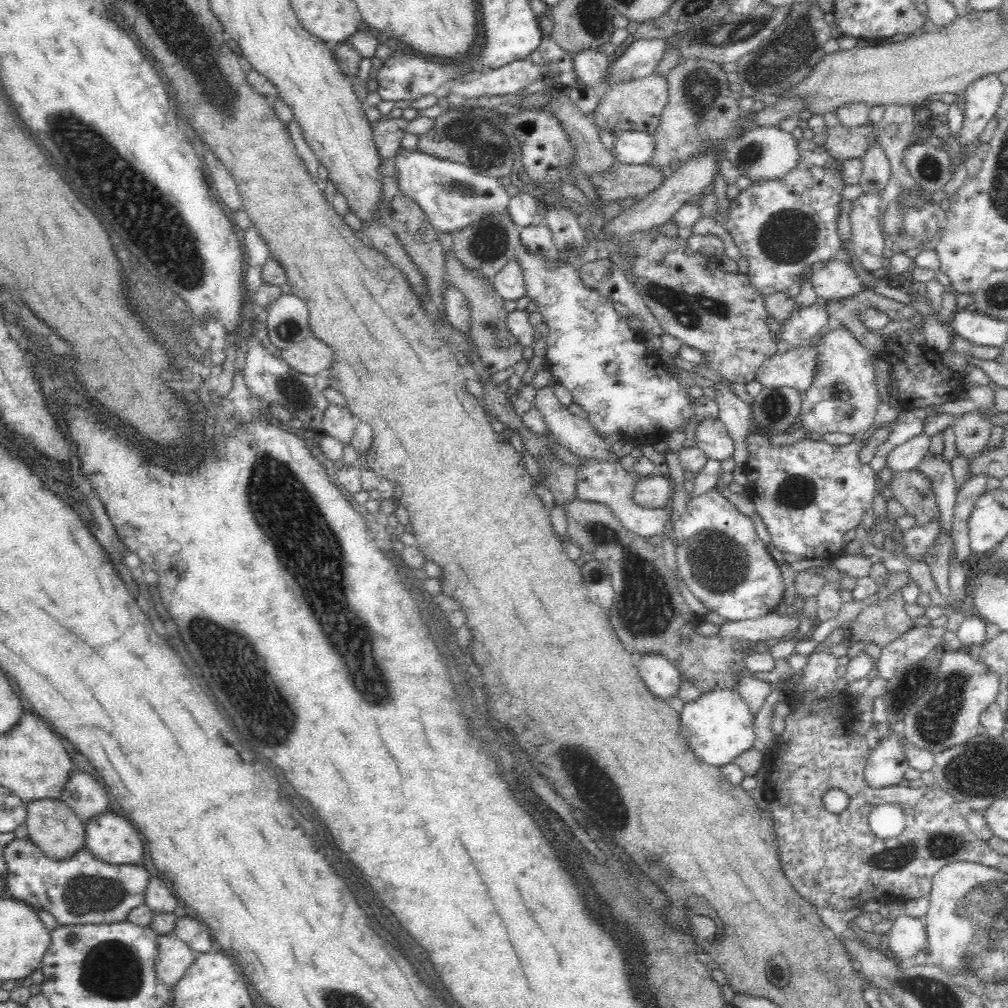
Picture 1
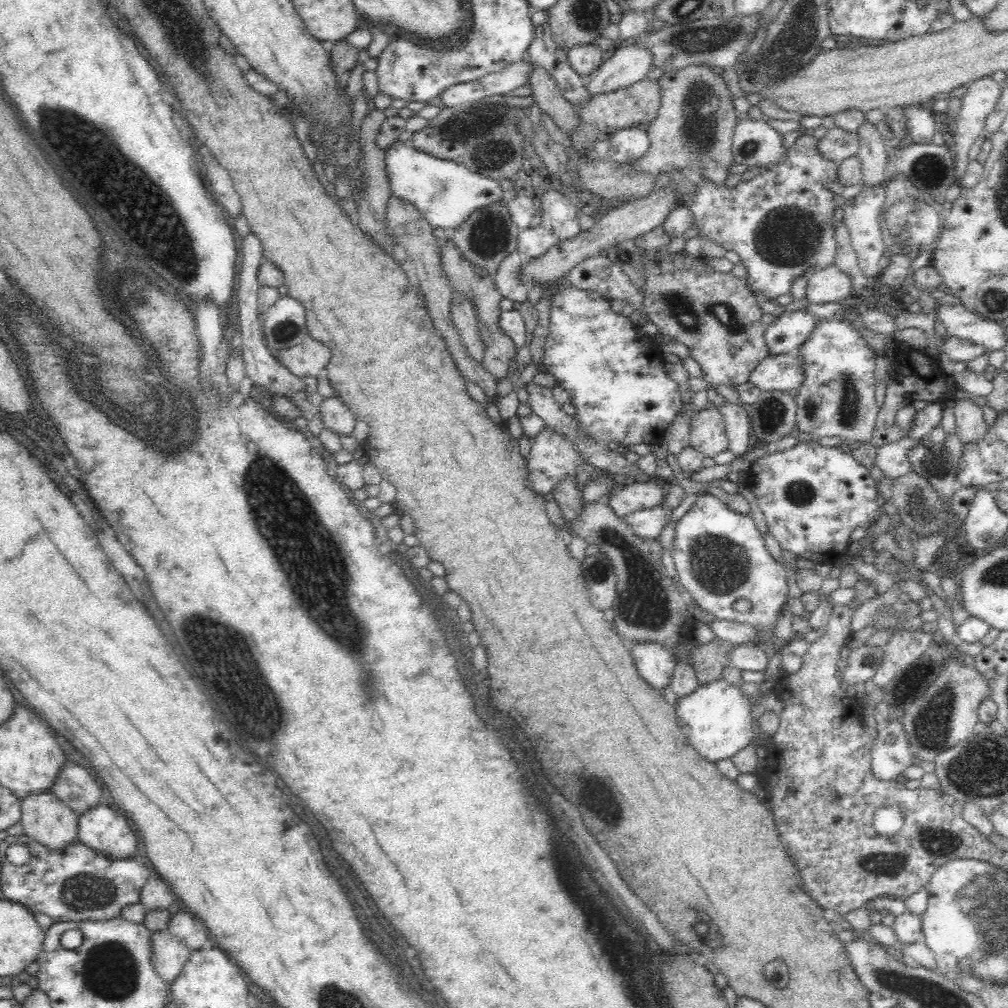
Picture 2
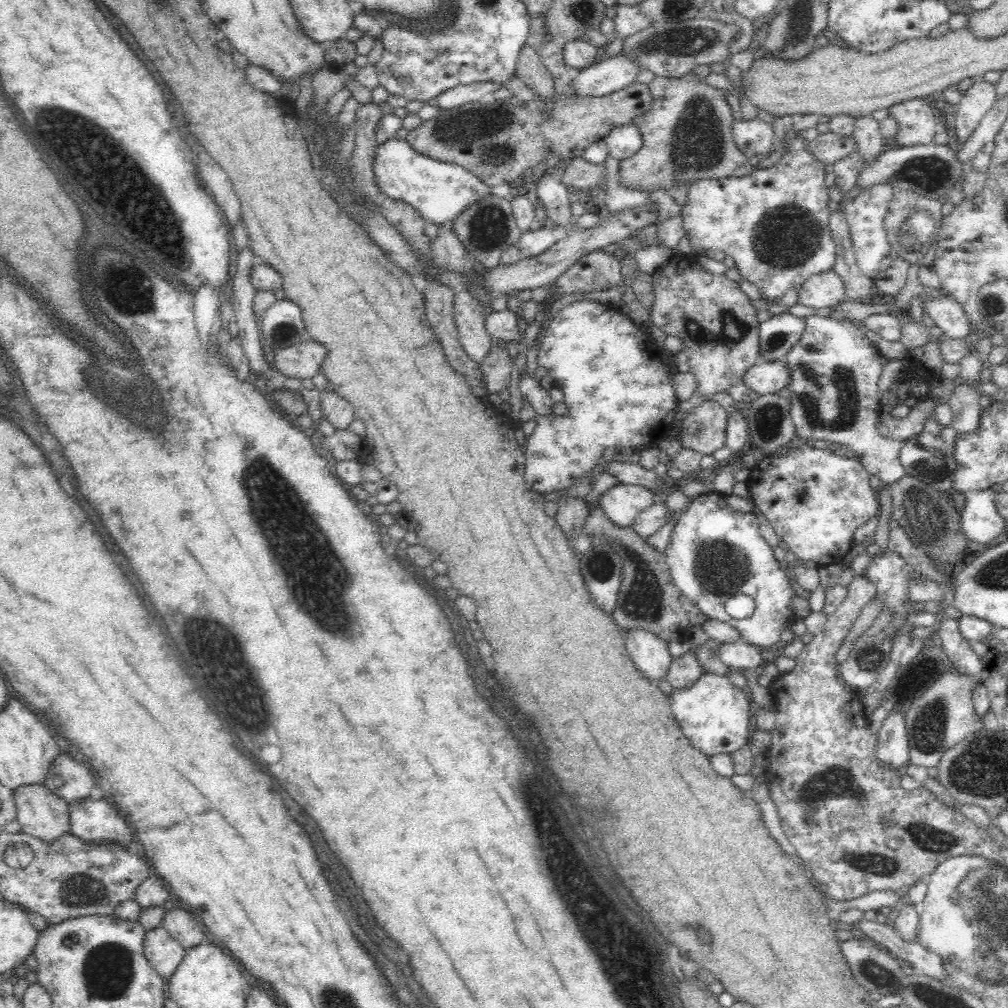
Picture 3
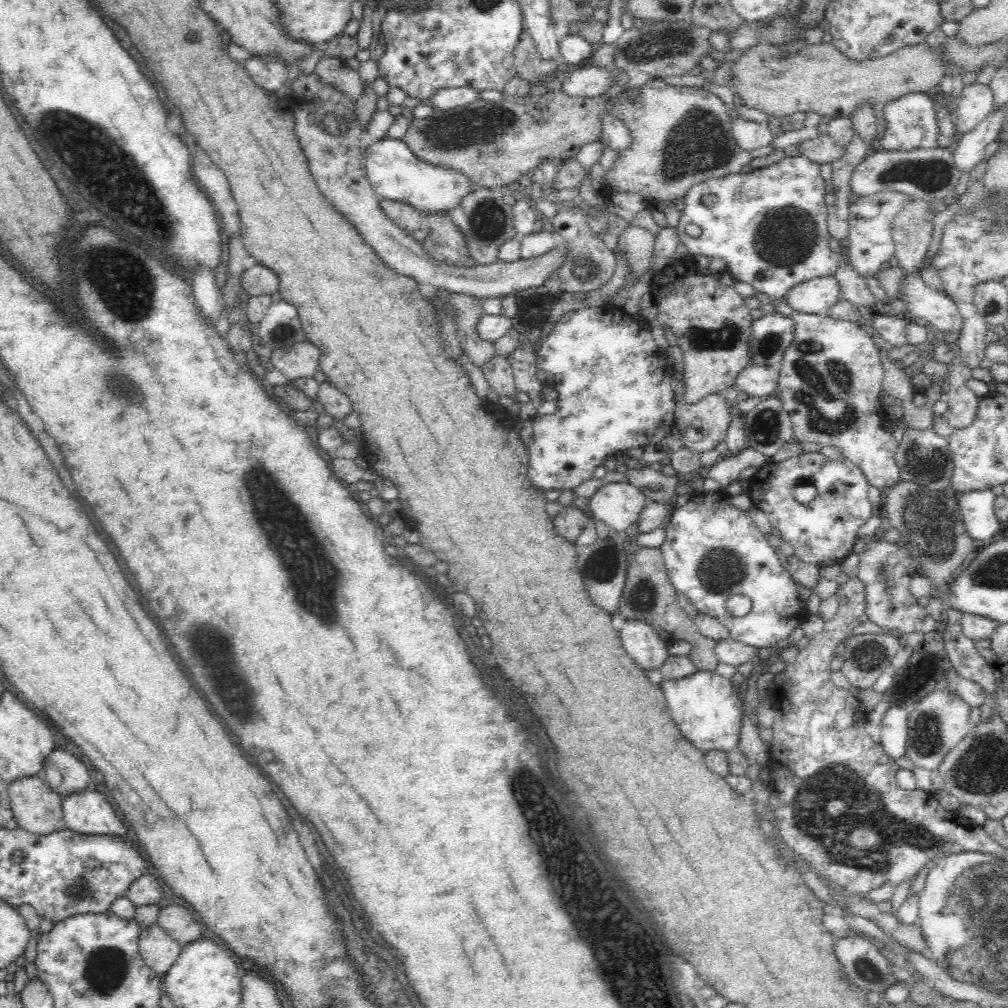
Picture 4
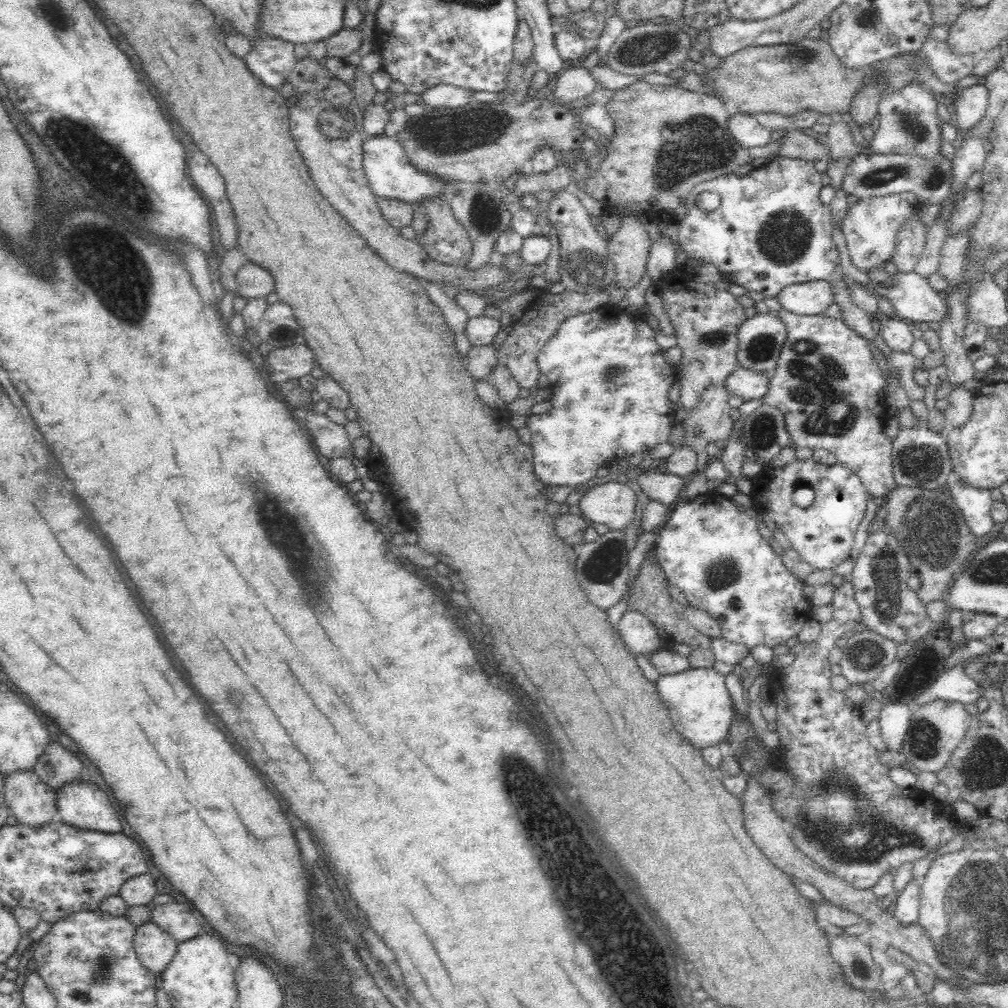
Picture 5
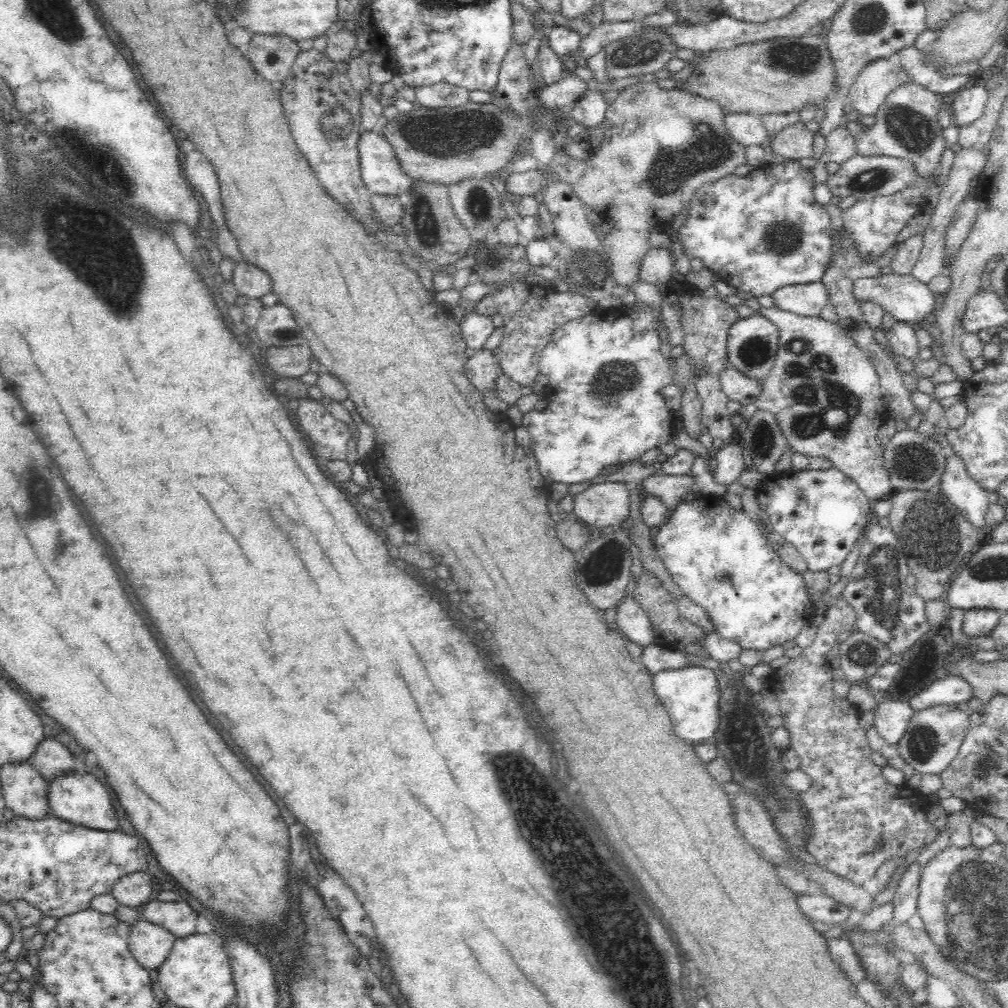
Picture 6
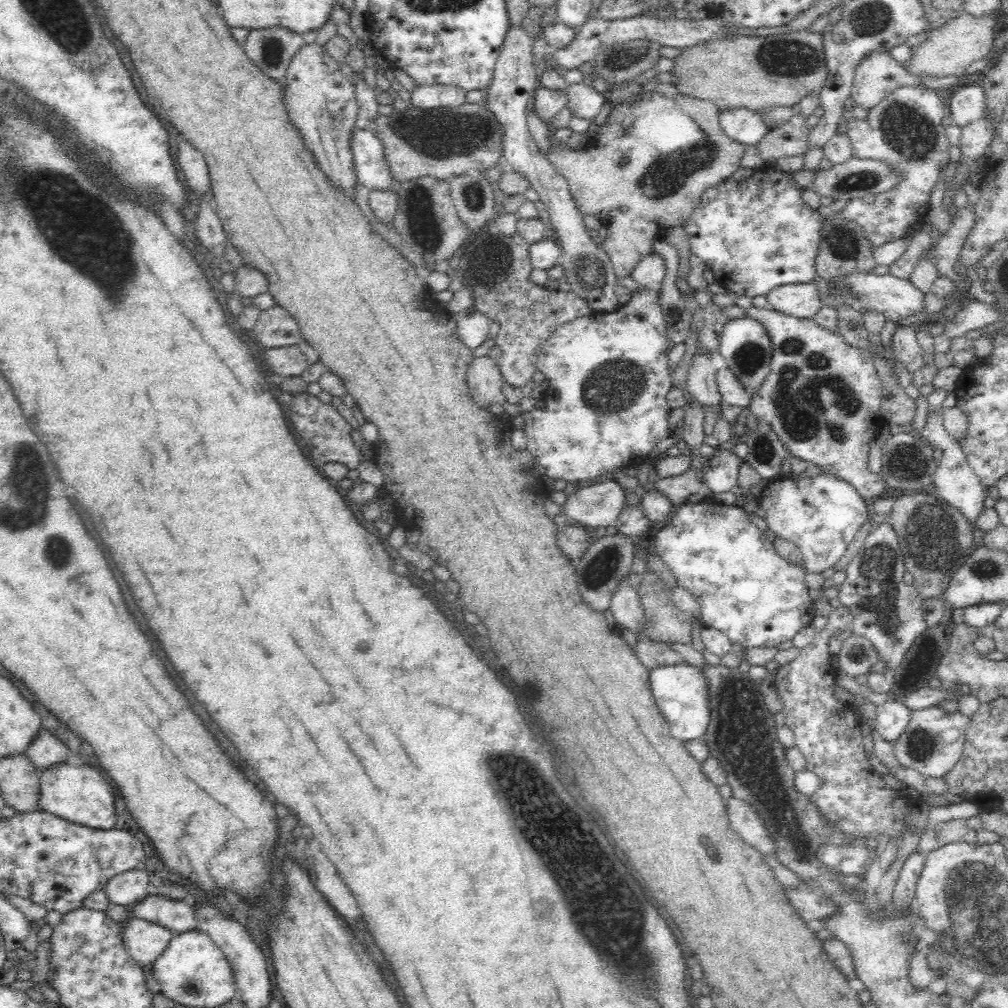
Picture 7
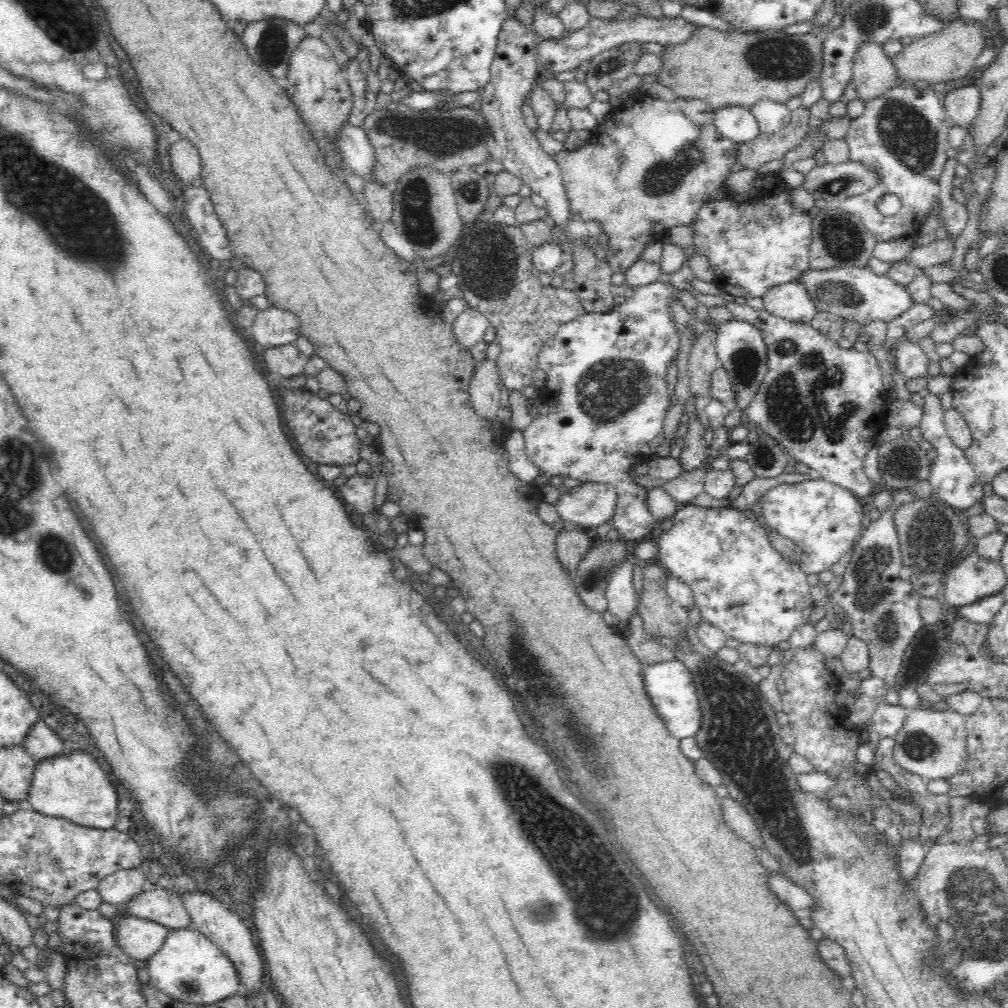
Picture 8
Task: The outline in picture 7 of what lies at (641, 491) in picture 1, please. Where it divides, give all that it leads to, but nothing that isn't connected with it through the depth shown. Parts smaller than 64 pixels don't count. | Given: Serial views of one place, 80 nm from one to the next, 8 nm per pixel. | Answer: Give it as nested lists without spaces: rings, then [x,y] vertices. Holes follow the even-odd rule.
[[[611,479],[598,481],[566,496],[561,512],[591,532],[616,522],[625,505],[624,489]]]

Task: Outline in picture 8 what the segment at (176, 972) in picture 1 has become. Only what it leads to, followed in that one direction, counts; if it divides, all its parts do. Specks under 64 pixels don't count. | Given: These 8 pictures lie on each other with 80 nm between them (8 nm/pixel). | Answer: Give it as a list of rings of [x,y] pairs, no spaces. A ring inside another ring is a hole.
[[[121,913],[114,919],[116,944],[132,960],[149,960],[162,946],[169,929],[153,920]]]

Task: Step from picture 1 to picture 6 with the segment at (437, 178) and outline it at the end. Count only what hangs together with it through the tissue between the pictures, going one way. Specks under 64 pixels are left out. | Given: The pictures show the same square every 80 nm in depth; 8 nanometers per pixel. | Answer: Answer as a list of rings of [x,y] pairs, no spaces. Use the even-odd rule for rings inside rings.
[[[363,131],[356,146],[360,176],[370,193],[398,196],[414,186],[415,180],[402,171],[394,149],[378,131]]]

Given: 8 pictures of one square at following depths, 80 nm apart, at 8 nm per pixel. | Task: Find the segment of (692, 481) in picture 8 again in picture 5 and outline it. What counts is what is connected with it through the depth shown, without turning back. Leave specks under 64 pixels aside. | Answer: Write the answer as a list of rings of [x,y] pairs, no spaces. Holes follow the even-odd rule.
[[[656,467],[644,470],[635,480],[649,500],[658,500],[672,508],[682,500],[689,477],[668,474]]]

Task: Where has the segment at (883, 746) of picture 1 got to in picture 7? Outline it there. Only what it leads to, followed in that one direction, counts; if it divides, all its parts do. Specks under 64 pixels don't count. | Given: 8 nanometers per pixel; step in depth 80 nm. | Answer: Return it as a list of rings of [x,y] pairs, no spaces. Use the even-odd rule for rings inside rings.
[[[900,699],[884,702],[876,708],[872,728],[884,740],[895,742],[906,729],[911,711]]]

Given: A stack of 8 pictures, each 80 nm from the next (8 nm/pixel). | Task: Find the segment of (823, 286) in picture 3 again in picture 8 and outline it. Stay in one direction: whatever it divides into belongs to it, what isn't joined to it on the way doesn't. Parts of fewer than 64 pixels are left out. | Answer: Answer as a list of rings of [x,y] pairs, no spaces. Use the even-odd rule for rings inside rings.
[[[797,282],[783,283],[770,288],[762,297],[764,310],[778,319],[809,323],[817,314],[804,286]]]

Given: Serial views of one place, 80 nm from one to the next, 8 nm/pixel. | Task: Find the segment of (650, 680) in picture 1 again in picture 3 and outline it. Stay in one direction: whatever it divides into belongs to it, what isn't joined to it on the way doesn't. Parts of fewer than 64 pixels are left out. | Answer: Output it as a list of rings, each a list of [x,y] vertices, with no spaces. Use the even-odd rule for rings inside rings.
[[[627,628],[623,631],[624,646],[640,672],[651,681],[664,678],[672,662],[667,641],[645,628]]]

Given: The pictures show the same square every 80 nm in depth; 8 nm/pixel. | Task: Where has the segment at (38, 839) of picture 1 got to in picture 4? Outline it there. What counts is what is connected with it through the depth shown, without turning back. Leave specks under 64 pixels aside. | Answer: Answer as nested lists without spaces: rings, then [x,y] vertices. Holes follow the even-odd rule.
[[[37,775],[7,783],[11,812],[17,824],[34,834],[62,828],[63,798]]]

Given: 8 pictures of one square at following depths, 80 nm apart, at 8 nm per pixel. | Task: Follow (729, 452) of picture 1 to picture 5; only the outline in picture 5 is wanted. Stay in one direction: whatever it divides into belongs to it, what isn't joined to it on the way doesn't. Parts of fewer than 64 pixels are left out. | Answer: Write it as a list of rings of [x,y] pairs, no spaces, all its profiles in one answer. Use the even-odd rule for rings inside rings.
[[[712,384],[705,389],[702,399],[694,411],[674,410],[676,423],[684,423],[686,427],[685,444],[693,448],[698,454],[704,452],[708,442],[727,439],[733,431],[736,422],[730,416],[731,407],[729,406],[729,393],[723,385]]]

